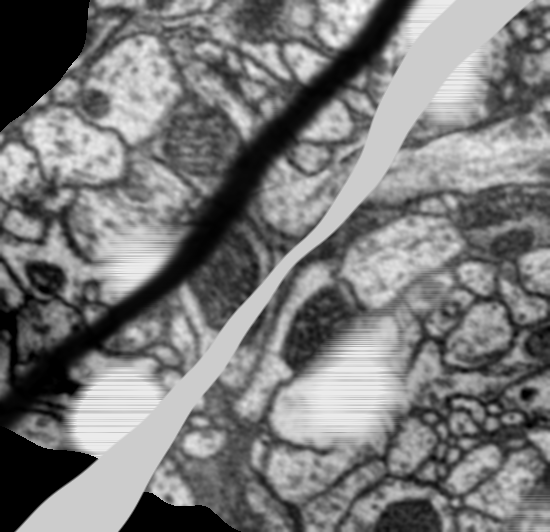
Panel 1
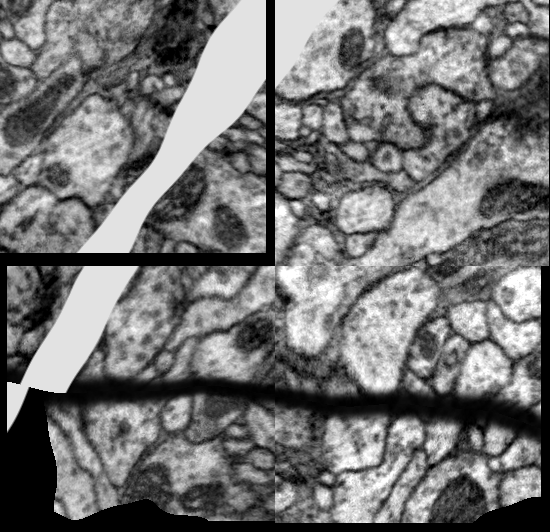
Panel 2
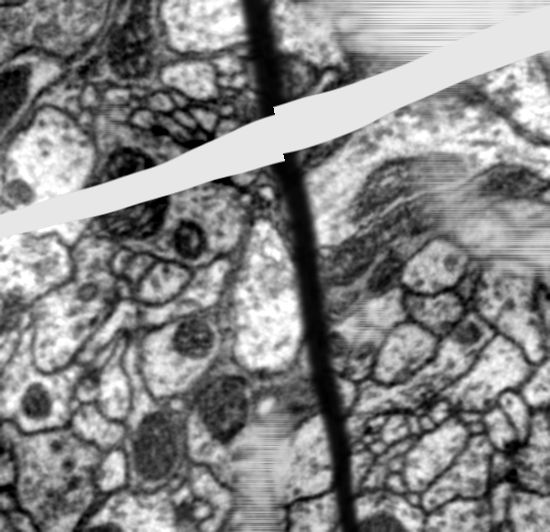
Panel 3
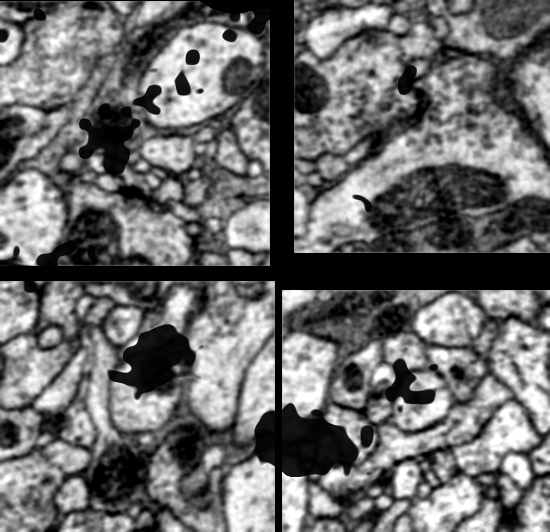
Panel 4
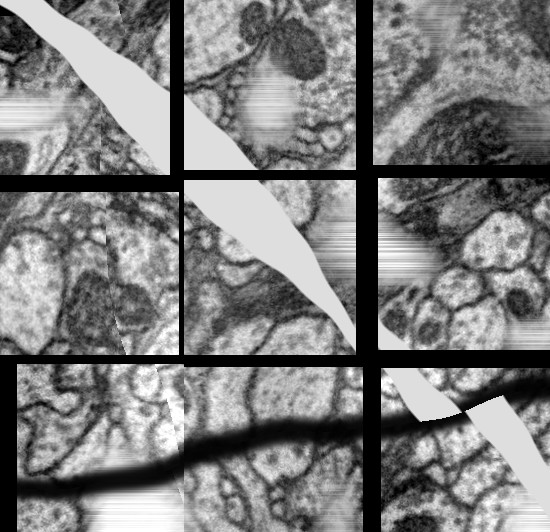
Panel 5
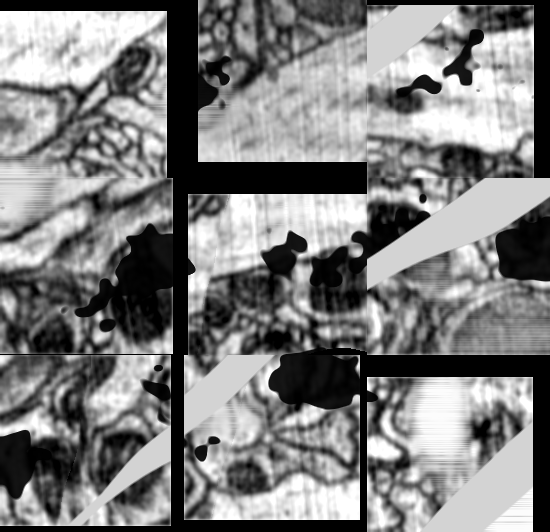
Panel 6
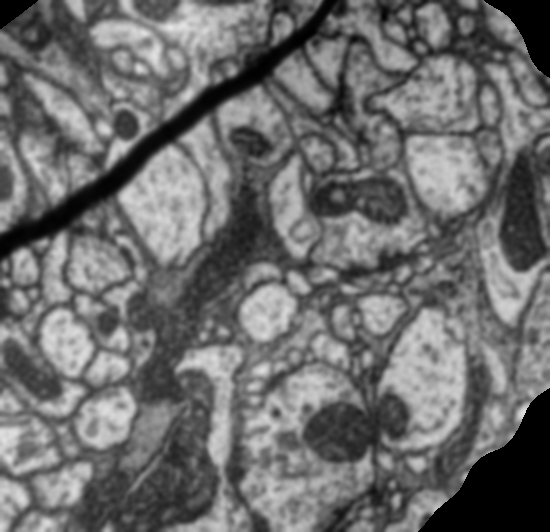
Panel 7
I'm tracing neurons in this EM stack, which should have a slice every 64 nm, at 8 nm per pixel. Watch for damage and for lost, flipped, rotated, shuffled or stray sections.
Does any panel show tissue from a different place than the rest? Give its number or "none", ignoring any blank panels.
6

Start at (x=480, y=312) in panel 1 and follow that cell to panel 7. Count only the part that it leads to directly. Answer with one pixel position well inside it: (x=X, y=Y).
(x=65, y=343)

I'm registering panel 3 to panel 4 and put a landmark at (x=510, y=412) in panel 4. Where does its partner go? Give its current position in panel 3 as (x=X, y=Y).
(x=502, y=348)

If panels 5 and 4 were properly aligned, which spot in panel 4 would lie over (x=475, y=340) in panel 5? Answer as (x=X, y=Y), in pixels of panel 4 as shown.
(x=422, y=408)

